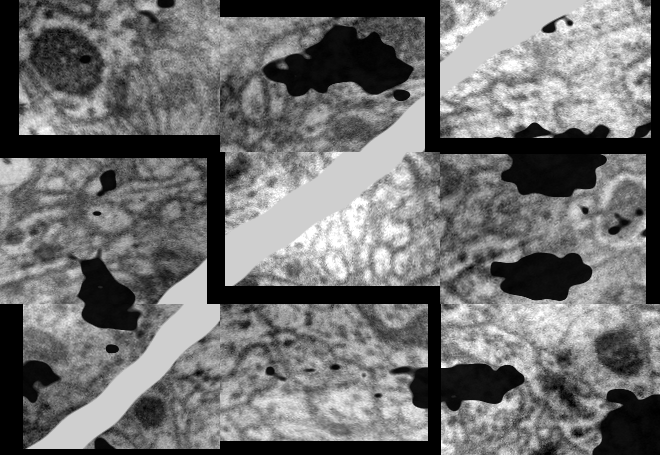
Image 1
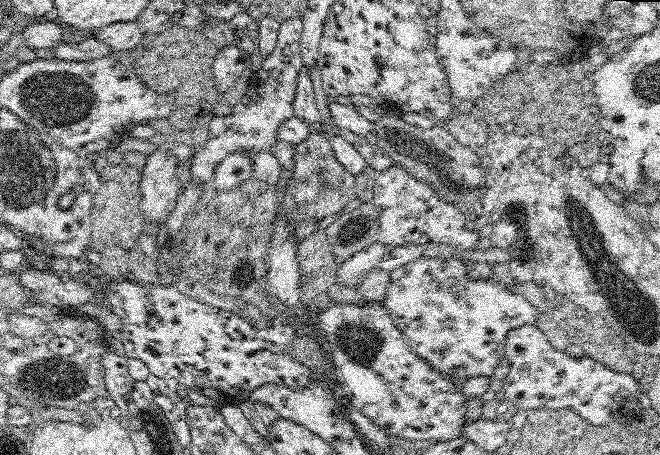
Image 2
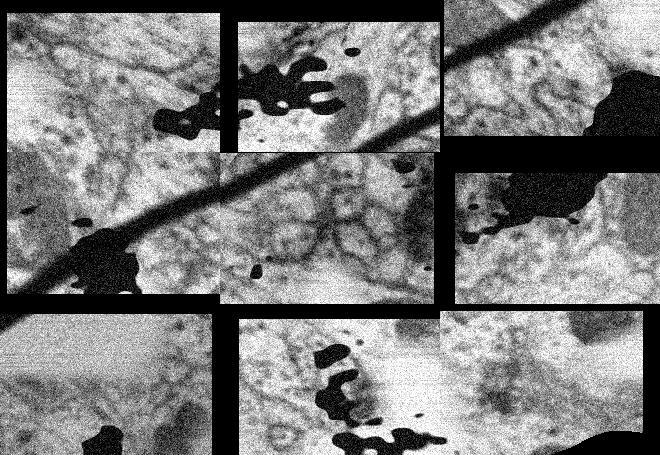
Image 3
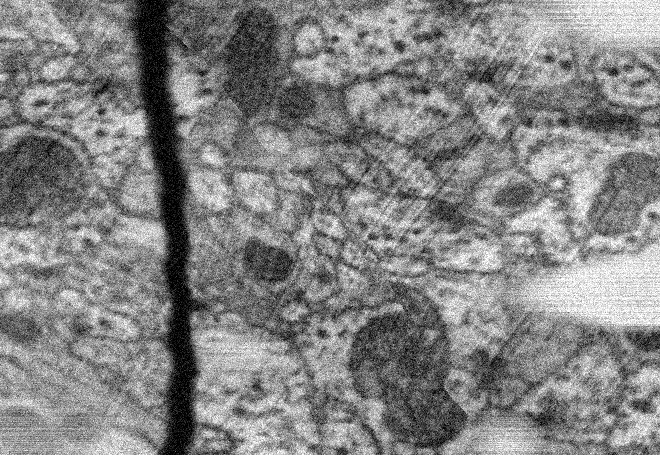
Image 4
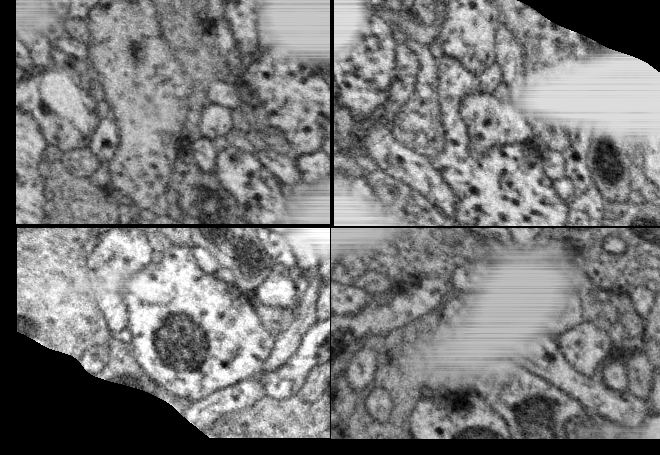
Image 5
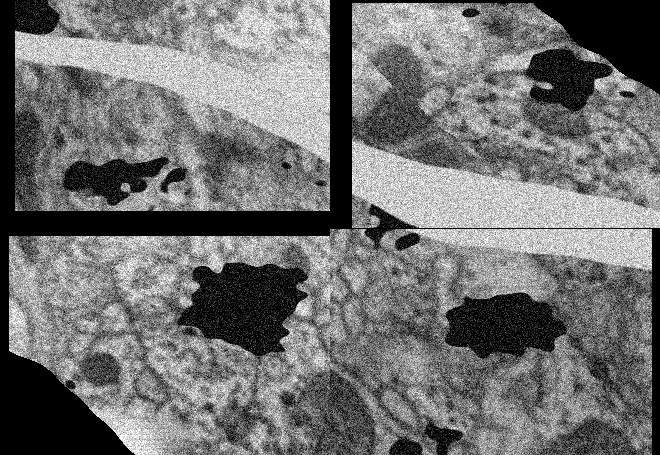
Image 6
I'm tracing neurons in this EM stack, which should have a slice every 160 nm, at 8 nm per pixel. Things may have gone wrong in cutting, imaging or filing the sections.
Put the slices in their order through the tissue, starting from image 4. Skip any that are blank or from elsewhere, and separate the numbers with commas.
4, 6, 3, 1, 5, 2

